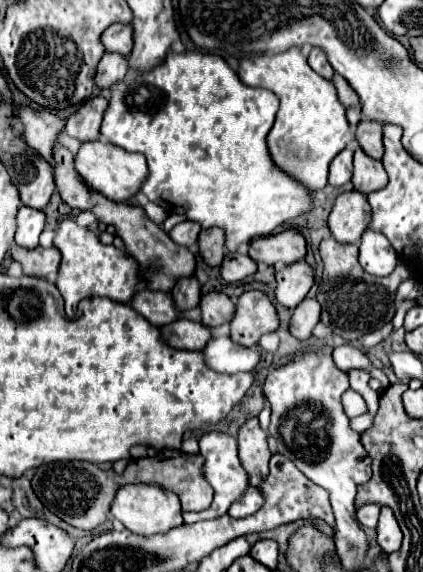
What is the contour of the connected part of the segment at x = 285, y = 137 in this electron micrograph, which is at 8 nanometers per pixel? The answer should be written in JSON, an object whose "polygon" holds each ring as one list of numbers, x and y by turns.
{"polygon":[[297,46,281,54,257,54,253,58,243,58,237,74,243,84,263,86,277,94,281,102,275,124,267,136,269,154,275,166,295,178,311,194,323,190,327,186,331,160,353,140,345,108,337,100,337,90,331,80,313,72]]}

